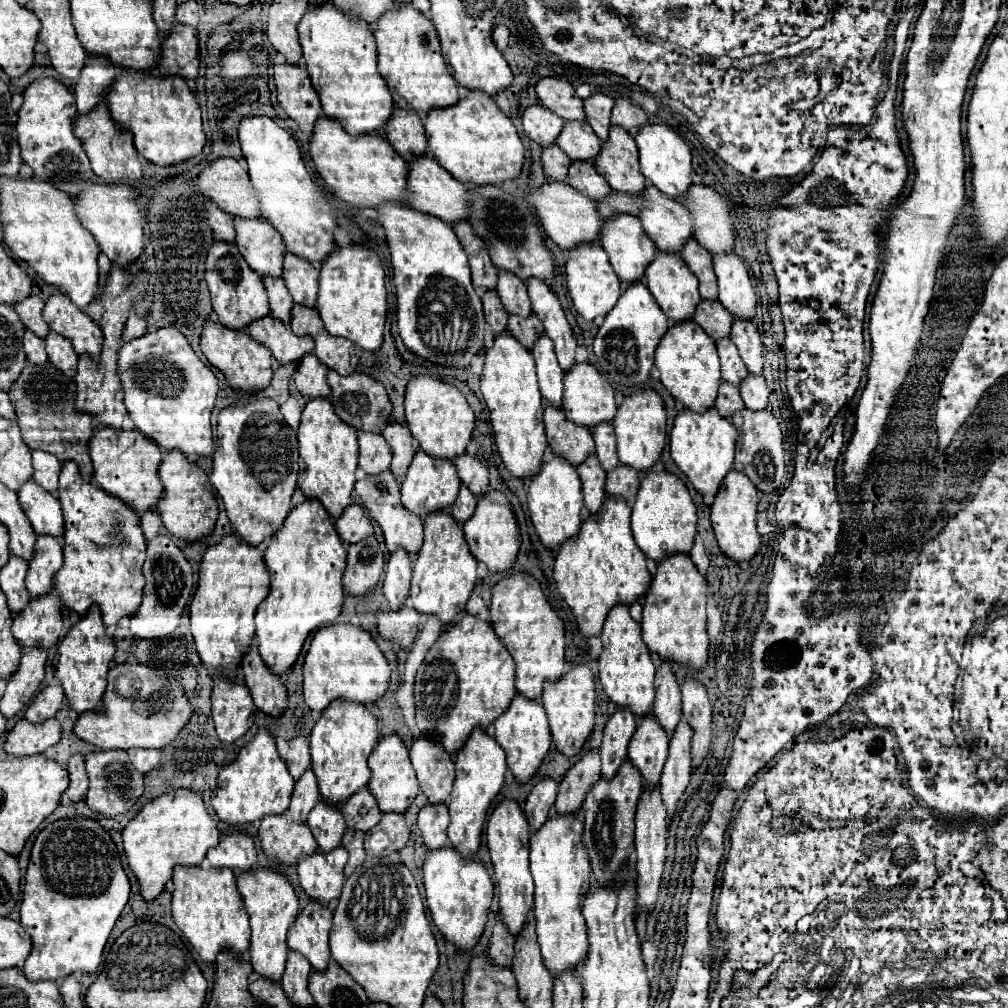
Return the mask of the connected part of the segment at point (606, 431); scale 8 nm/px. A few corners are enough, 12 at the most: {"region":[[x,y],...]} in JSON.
{"region":[[613,424],[593,428],[599,462],[609,472],[619,464]]}

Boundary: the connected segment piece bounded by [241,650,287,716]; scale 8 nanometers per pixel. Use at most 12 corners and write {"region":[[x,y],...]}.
{"region":[[257,650],[241,668],[255,706],[279,716],[287,688],[271,674]]}

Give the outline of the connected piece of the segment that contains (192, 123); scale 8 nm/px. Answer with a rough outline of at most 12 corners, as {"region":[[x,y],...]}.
{"region":[[135,70],[107,104],[137,152],[169,166],[205,146],[179,76]]}

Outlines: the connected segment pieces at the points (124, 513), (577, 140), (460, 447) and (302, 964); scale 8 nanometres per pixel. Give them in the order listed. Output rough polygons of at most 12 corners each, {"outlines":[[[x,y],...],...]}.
{"outlines":[[[59,474],[65,518],[55,590],[105,626],[143,592],[141,518],[83,480]],[[565,122],[557,146],[571,160],[599,154],[601,140],[587,122]],[[407,382],[405,420],[435,458],[465,452],[475,414],[457,386]],[[289,950],[281,986],[297,1006],[311,1006],[311,964]]]}

